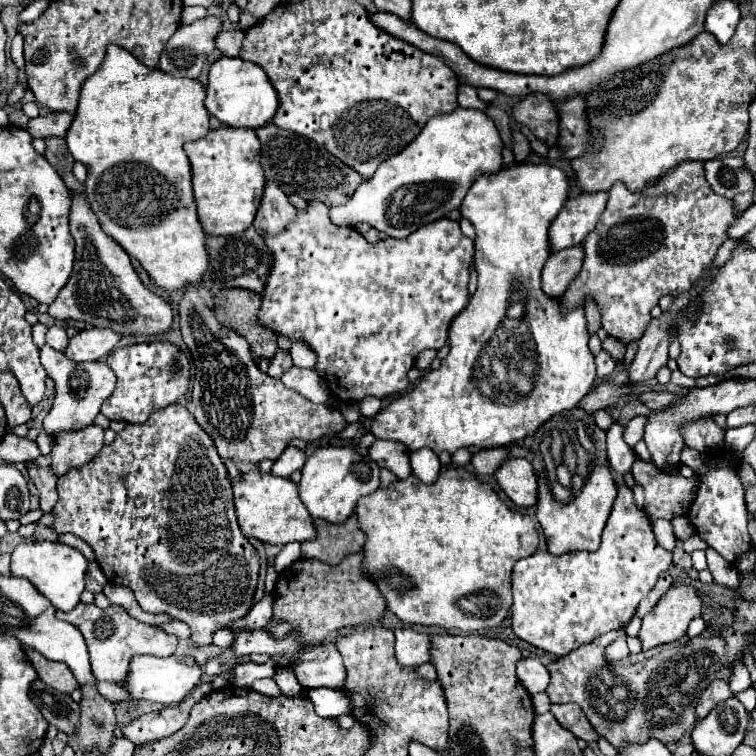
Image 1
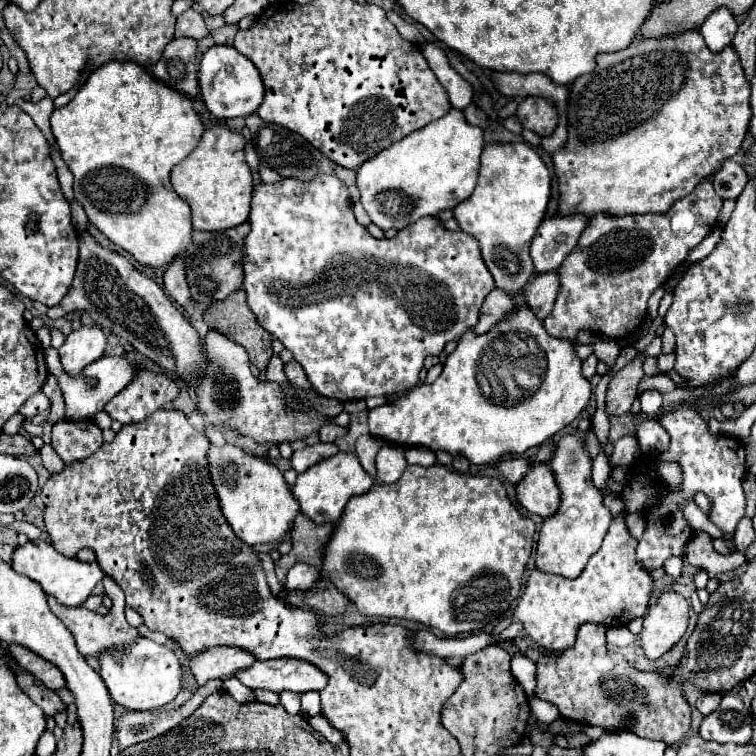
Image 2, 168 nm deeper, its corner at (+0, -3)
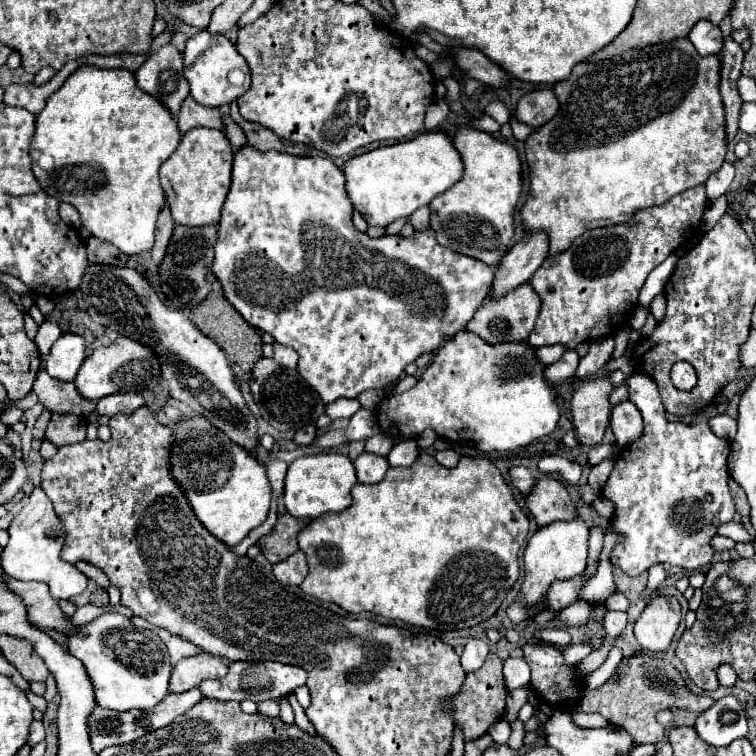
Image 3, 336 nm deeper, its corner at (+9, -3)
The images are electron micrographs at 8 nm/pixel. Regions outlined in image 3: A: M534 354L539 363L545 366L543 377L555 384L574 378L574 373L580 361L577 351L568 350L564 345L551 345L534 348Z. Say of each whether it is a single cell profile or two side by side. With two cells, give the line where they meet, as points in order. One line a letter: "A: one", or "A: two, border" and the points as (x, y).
A: two, border (568, 350), (557, 360), (545, 366)

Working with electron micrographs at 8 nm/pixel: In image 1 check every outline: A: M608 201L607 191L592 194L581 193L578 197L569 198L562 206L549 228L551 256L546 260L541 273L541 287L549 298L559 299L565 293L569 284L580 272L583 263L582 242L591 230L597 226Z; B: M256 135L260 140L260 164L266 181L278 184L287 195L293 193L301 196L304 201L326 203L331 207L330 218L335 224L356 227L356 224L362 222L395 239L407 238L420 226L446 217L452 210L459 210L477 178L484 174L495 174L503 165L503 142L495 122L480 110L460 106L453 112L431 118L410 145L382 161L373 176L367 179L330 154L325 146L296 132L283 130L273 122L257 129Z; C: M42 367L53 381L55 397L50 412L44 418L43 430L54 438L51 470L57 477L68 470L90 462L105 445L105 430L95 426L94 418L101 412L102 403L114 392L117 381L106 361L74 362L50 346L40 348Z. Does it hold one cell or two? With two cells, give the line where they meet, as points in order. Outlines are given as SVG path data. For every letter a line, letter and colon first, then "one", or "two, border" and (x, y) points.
A: two, border (581, 245), (566, 247), (551, 253)
B: two, border (362, 178), (350, 199), (331, 207)
C: two, border (93, 423), (79, 429), (60, 430), (52, 436)

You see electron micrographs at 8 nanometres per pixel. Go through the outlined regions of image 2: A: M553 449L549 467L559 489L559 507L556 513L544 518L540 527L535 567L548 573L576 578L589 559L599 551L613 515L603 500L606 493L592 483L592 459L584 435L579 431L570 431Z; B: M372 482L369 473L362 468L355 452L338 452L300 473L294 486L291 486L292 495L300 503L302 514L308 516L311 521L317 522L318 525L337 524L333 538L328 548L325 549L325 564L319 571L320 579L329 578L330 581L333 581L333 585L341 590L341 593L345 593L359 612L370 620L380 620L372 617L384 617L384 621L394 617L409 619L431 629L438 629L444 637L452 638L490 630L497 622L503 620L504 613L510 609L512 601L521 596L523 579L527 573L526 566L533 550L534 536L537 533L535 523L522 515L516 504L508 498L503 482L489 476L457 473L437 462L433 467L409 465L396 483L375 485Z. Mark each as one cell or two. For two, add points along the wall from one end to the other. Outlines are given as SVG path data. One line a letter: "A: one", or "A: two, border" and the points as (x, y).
A: one
B: two, border (373, 484), (366, 492), (354, 494), (347, 501), (336, 521), (337, 523)

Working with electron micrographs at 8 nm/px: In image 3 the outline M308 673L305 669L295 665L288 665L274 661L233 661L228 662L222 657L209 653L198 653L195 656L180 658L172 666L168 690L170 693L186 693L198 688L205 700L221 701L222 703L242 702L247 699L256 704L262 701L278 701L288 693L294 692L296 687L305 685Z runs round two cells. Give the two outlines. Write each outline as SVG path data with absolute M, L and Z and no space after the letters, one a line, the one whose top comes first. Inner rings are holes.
M209 653L180 658L172 666L168 690L186 693L207 679L221 679L228 672L228 660Z
M233 661L228 662L228 672L221 679L207 679L197 685L198 692L205 700L221 701L222 703L242 702L247 699L256 704L262 701L278 701L288 693L294 692L296 687L305 685L308 673L305 669L295 665L288 665L274 661Z

